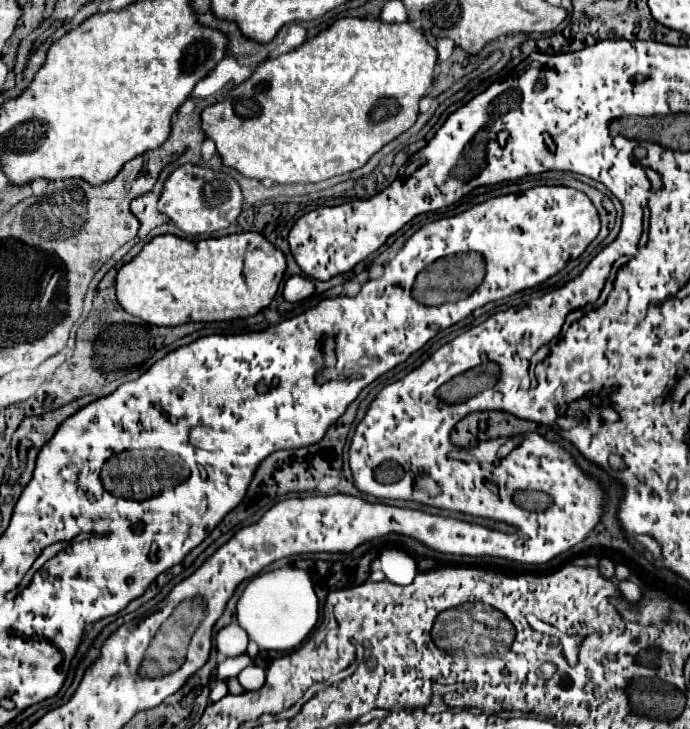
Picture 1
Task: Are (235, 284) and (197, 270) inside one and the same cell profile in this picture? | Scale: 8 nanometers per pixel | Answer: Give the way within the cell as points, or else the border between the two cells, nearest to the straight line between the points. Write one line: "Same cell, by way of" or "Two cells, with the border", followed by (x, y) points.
Same cell, by way of (218, 292)

